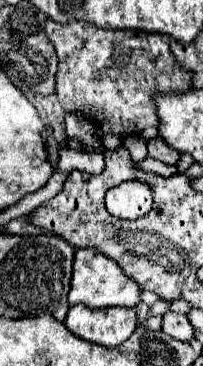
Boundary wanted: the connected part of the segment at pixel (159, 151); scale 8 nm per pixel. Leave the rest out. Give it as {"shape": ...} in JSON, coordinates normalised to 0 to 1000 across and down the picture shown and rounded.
{"shape":[[[764,377],[764,383],[734,383],[734,388],[724,388],[724,399],[734,399],[734,426],[744,426],[744,432],[793,437],[793,443],[842,448],[842,454],[852,454],[852,448],[872,448],[872,437],[882,437],[882,415],[872,415],[862,404],[823,399],[823,393],[813,393],[813,383]]]}

